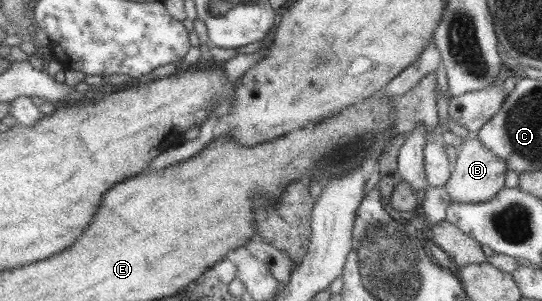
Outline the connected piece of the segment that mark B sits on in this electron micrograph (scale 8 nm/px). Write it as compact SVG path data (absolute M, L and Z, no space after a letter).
M468 134L457 152L456 164L451 170L446 182L446 194L451 202L478 203L487 202L504 187L504 177L507 172L506 164L487 150L475 134Z

